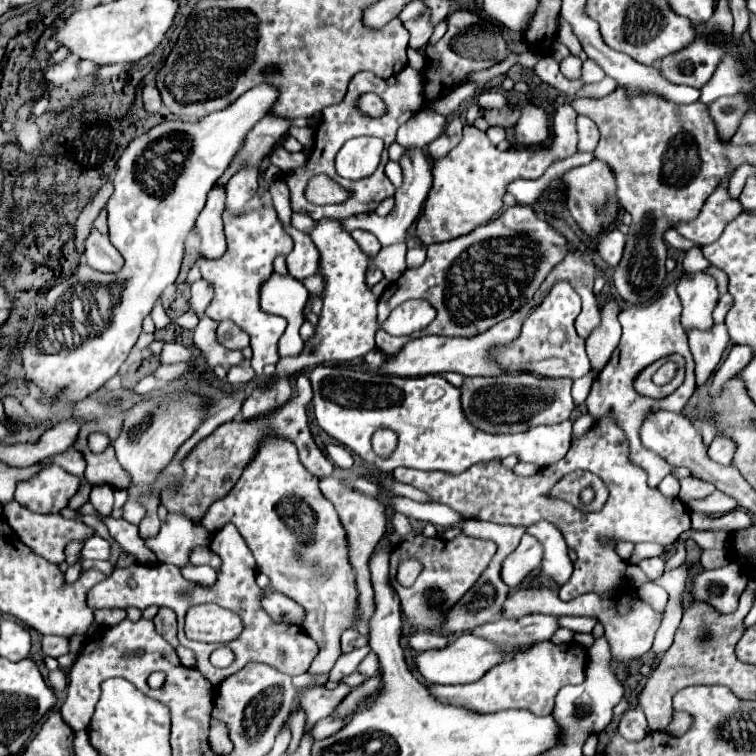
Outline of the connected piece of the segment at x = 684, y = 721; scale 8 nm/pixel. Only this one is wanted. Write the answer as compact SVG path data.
M674 712L672 724L669 724L666 732L672 736L682 736L692 726L692 716L686 712Z

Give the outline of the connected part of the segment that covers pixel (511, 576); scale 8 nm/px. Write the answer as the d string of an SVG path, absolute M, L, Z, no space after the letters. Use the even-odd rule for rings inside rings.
M524 534L518 548L512 554L508 554L502 564L502 580L510 588L522 584L530 574L534 574L540 568L542 558L544 558L542 544L536 542L534 536Z

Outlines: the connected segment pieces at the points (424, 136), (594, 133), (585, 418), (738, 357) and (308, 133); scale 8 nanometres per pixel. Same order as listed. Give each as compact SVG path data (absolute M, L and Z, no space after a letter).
M420 110L412 120L398 128L396 142L404 148L426 148L432 140L446 132L448 118L434 110Z
M588 116L578 118L578 132L580 132L580 152L594 152L600 132L596 124Z
M586 412L586 414L582 414L582 416L580 416L580 418L574 422L574 434L576 434L576 436L584 434L584 432L586 432L586 430L588 430L592 424L594 424L592 414L588 414L588 412Z
M734 344L732 350L728 352L724 364L718 368L718 372L715 372L713 376L709 395L712 398L718 397L726 380L730 376L734 376L736 372L740 372L750 360L752 360L752 348Z
M292 126L288 130L288 136L294 136L302 146L310 148L312 142L314 142L314 128L296 128L296 126Z

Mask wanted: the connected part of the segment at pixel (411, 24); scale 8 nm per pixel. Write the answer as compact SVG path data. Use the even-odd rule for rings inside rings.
M426 8L426 12L422 12L418 18L404 22L406 30L410 32L410 48L420 50L428 44L432 32L434 32L434 24L430 22L430 14L432 14L430 8Z

